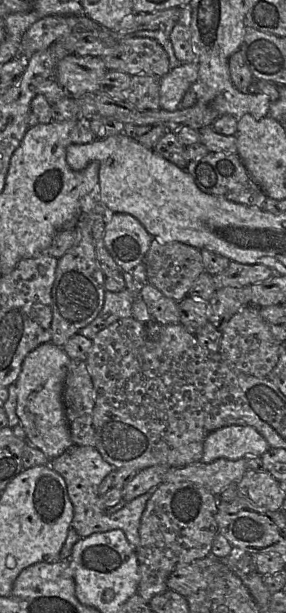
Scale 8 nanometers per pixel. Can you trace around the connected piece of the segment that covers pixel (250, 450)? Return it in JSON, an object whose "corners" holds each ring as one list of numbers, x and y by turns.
{"corners":[[230,425,211,432,204,441,202,461,261,457,270,449,267,440,252,426]]}

